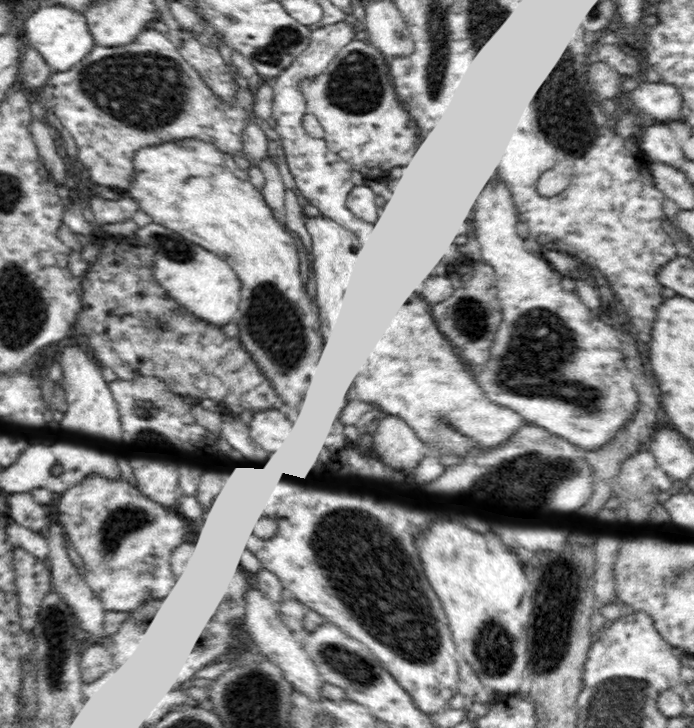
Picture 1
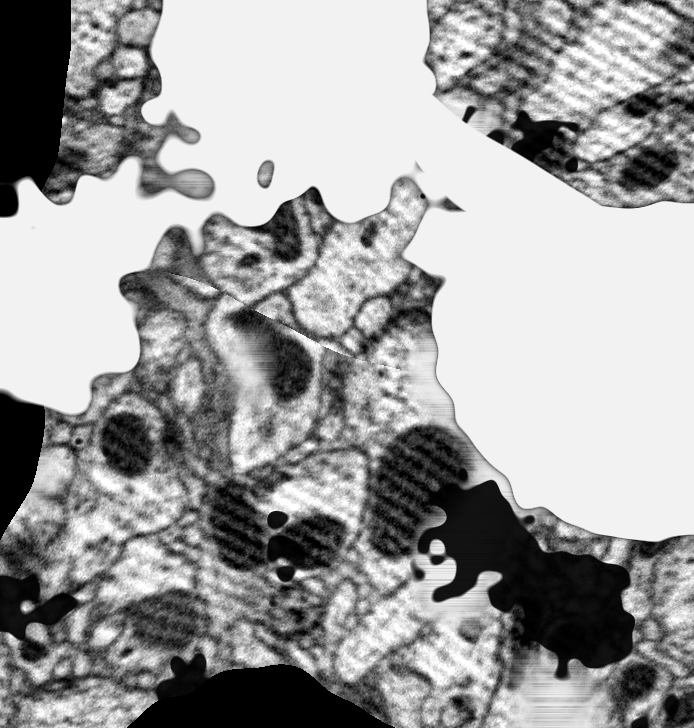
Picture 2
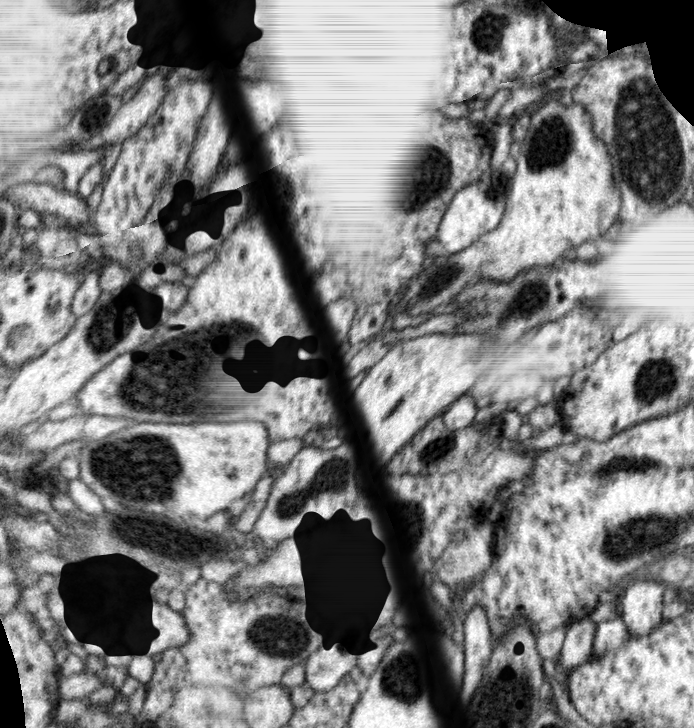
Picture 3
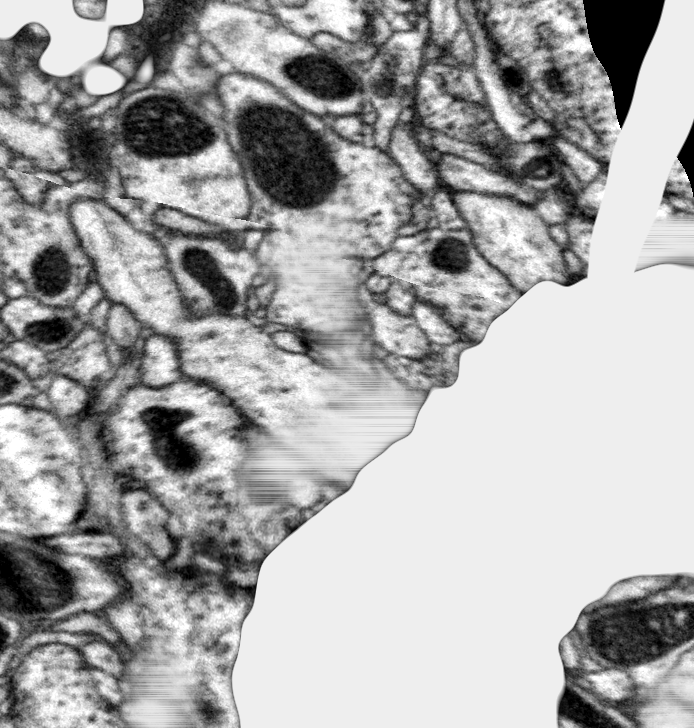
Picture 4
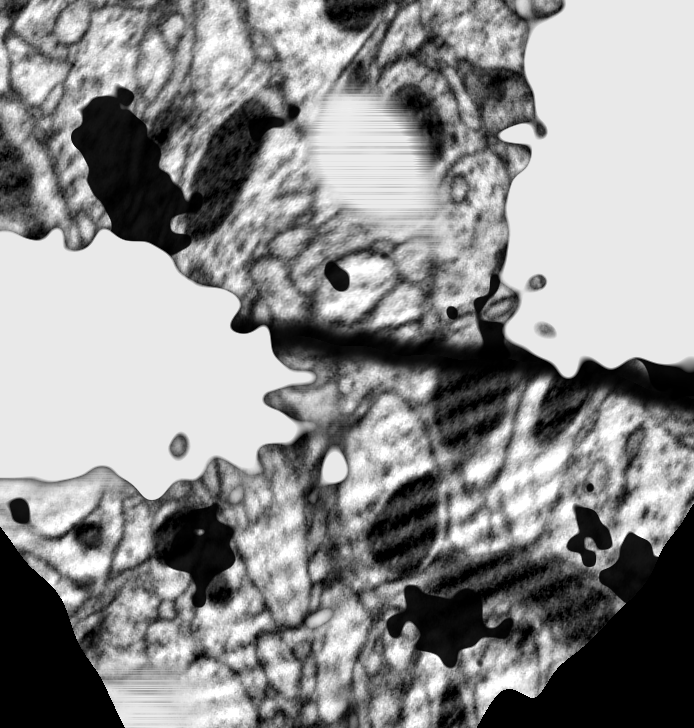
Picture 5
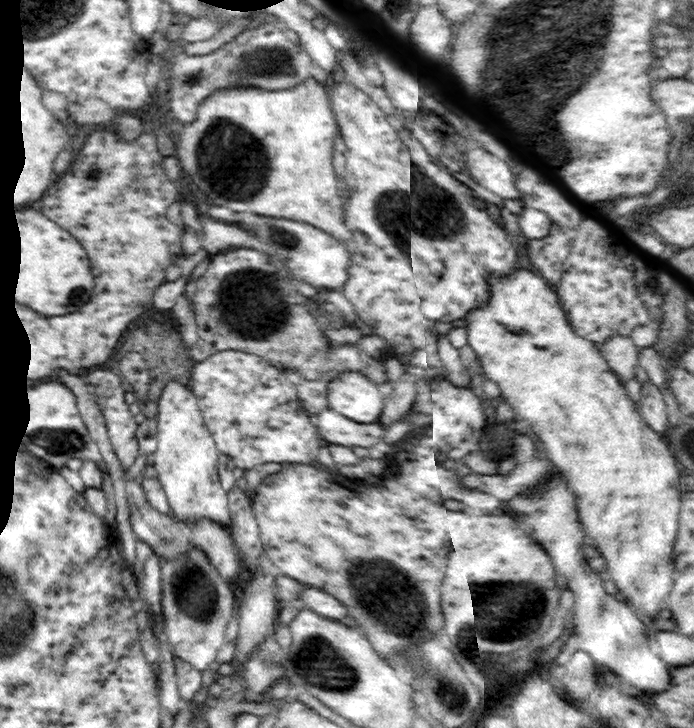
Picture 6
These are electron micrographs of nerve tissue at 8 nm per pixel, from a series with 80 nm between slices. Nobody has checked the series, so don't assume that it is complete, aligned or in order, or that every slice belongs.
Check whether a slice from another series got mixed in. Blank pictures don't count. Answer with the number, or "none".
none

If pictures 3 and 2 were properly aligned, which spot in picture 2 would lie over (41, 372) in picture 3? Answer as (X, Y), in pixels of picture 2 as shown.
(408, 624)

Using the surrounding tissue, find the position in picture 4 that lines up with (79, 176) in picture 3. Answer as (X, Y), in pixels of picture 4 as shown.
(464, 67)

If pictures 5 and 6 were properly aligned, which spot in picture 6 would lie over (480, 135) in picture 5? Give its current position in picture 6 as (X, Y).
(191, 350)

